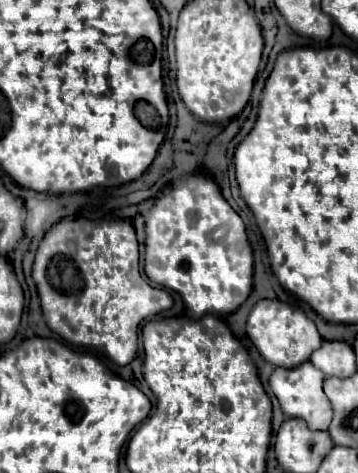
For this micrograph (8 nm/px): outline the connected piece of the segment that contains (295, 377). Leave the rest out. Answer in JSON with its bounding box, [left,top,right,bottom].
[269,361,333,431]

